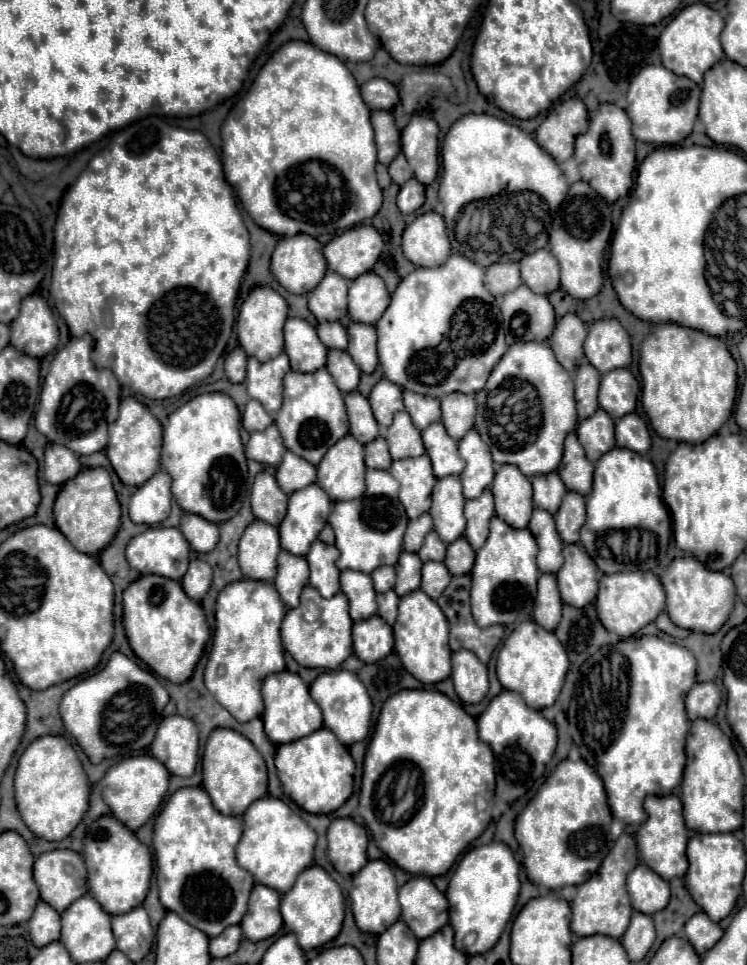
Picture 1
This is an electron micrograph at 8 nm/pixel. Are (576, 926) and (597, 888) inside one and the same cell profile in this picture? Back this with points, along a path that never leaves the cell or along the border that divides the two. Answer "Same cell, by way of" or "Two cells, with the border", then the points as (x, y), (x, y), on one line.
Same cell, by way of (578, 916), (587, 903)

